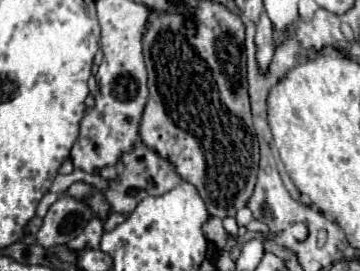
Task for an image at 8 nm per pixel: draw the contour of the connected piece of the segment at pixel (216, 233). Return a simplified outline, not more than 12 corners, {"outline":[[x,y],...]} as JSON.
{"outline":[[210,217],[204,223],[206,239],[224,249],[230,235],[222,227],[218,217]]}

